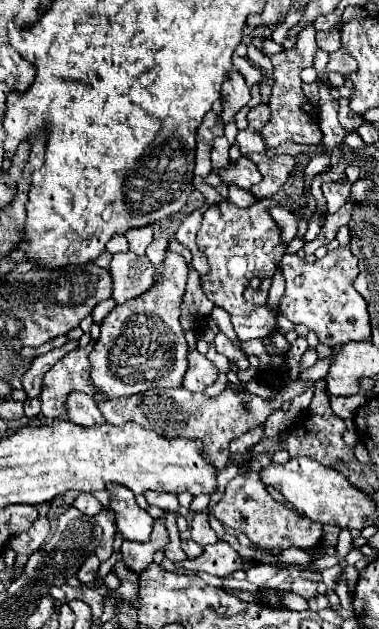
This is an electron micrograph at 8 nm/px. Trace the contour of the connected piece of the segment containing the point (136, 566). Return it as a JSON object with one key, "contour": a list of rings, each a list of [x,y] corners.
{"contour":[[[155,518],[153,532],[155,534],[151,536],[149,542],[123,542],[121,544],[121,562],[135,574],[141,574],[153,562],[153,554],[167,544],[165,534],[161,534],[161,532],[167,532],[163,518]]]}

